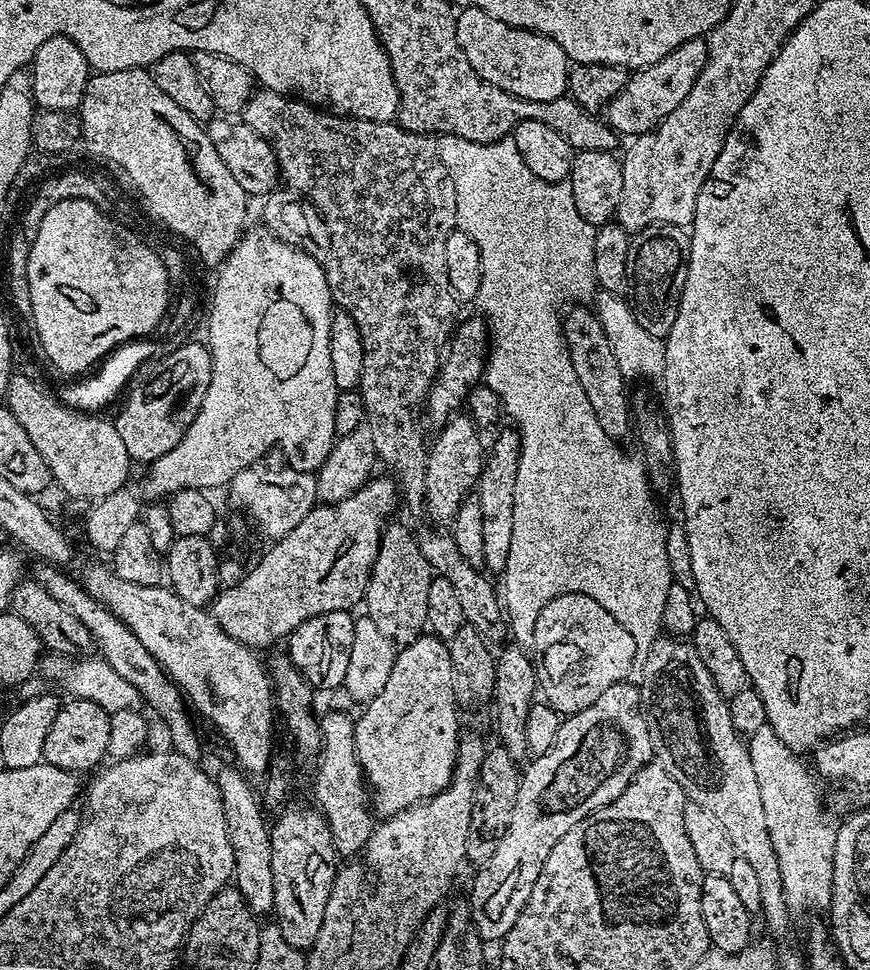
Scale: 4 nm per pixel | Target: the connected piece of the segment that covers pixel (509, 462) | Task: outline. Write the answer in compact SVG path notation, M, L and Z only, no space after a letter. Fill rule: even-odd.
M509 430L502 433L493 444L490 444L484 469L474 489L478 503L482 505L482 554L484 568L489 573L503 573L506 558L510 558L510 541L514 535L514 482L518 479L519 462L519 432Z

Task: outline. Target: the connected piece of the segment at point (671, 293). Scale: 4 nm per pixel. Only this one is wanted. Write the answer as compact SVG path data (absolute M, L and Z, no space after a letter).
M652 224L631 237L628 250L630 303L647 333L661 338L670 334L686 286L691 249L691 235L678 224Z

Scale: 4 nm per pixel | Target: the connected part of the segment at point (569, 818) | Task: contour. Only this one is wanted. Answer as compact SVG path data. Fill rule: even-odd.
M621 682L610 686L606 694L598 697L598 702L586 706L586 710L571 713L561 723L557 740L550 750L537 755L532 760L533 764L523 769L514 814L510 814L510 826L506 826L506 834L502 834L502 842L498 842L494 858L475 869L476 877L472 880L466 907L481 941L500 942L506 934L510 934L510 926L518 922L518 914L522 914L522 906L526 906L526 898L530 898L530 890L534 890L534 882L538 882L538 874L542 874L542 866L546 866L550 850L558 846L558 838L563 838L573 826L578 826L582 818L594 814L602 806L610 806L610 802L620 797L640 769L652 759L650 730L640 706L640 690L635 683Z

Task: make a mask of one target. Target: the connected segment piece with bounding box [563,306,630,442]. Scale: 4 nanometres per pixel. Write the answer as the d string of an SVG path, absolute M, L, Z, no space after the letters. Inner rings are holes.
M572 306L563 313L564 336L568 343L569 356L574 366L574 374L578 374L578 382L590 401L590 410L598 418L602 430L614 441L624 442L628 432L630 436L630 408L628 412L629 381L618 366L615 346L608 337L602 322L591 307Z

